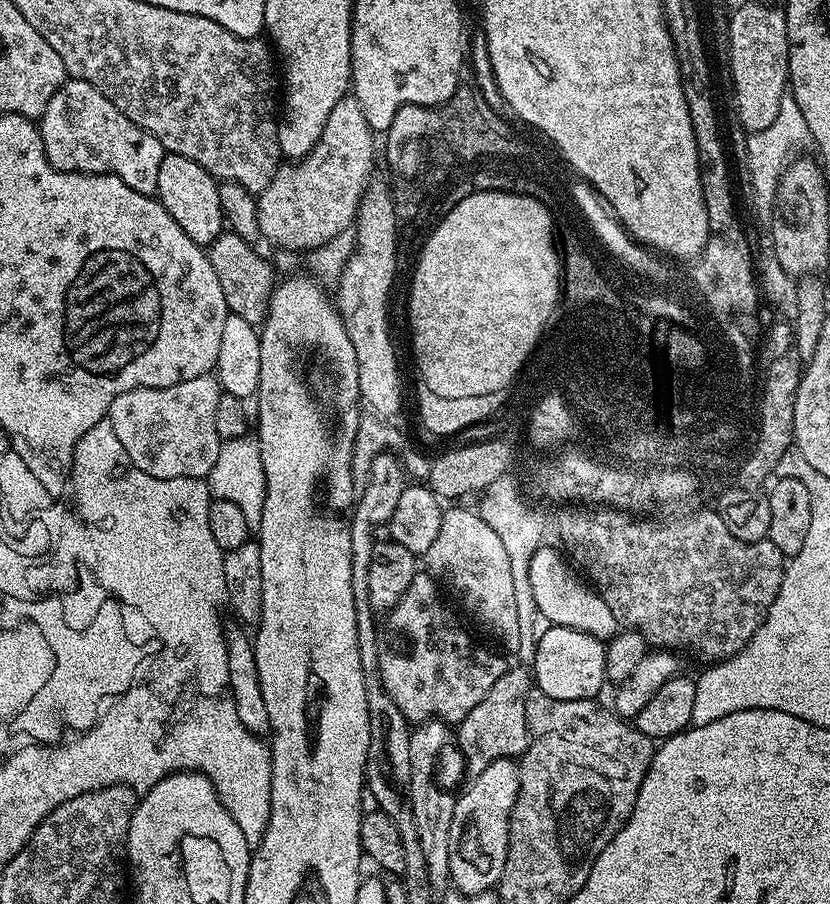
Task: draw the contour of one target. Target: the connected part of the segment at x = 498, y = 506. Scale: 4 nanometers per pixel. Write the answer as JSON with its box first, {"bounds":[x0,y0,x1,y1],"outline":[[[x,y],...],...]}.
{"bounds":[479,475,544,666],"outline":[[[506,475],[498,482],[494,482],[485,488],[479,497],[479,516],[485,520],[498,534],[499,539],[506,549],[507,557],[510,558],[511,577],[514,582],[515,609],[518,610],[519,637],[521,646],[518,651],[519,663],[524,666],[531,665],[536,653],[536,642],[538,639],[538,627],[536,620],[541,619],[539,606],[535,602],[534,591],[531,589],[530,564],[536,551],[541,548],[544,539],[544,516],[540,512],[535,512],[530,505],[524,501],[524,496],[520,493],[518,485],[512,481],[511,475]]]}

